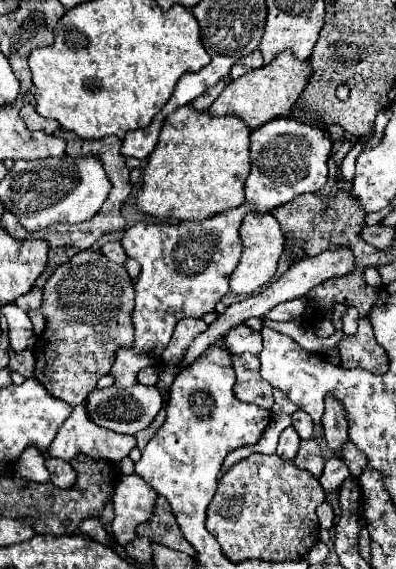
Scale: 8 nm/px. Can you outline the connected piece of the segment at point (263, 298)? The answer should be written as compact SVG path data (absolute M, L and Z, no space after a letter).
M333 247L333 249L329 249L329 251L323 251L323 253L315 255L315 257L305 257L305 259L301 259L299 263L291 265L289 271L287 271L283 277L279 277L277 281L273 281L263 293L253 295L253 297L249 297L249 299L243 299L243 301L239 301L239 303L229 305L229 309L227 309L225 313L221 313L221 315L217 317L217 321L211 323L209 329L207 329L205 333L201 333L201 335L191 343L191 347L187 349L187 355L185 355L183 363L185 363L185 365L191 365L199 355L203 355L203 351L205 351L209 345L213 345L217 339L225 337L227 331L231 331L233 327L241 325L241 323L247 321L249 317L259 317L259 319L263 319L265 313L271 311L275 305L279 305L279 303L283 303L283 301L297 299L297 297L305 297L305 295L307 295L315 285L319 285L321 281L331 279L331 277L349 275L349 273L353 273L353 269L357 269L357 265L355 265L351 247Z

